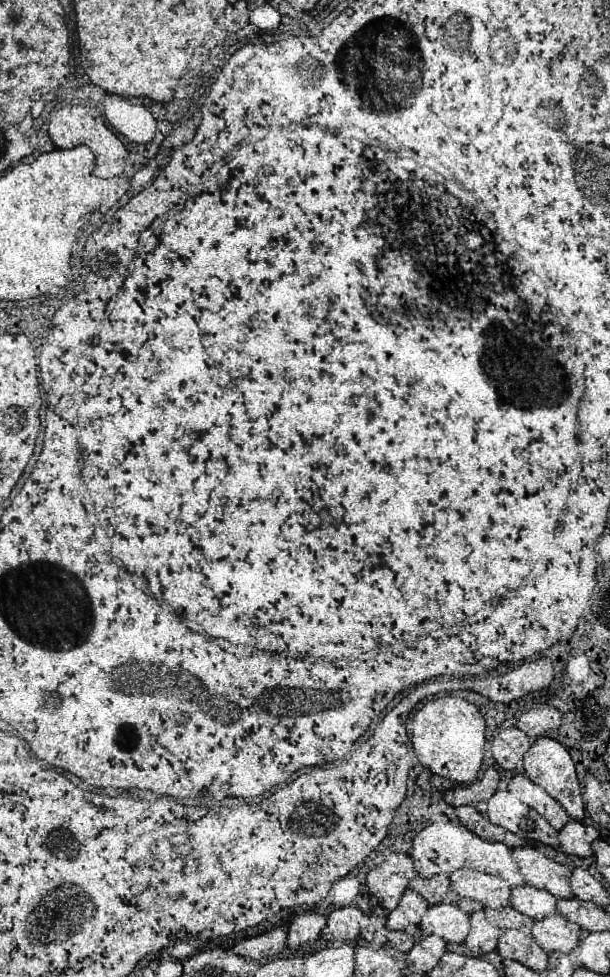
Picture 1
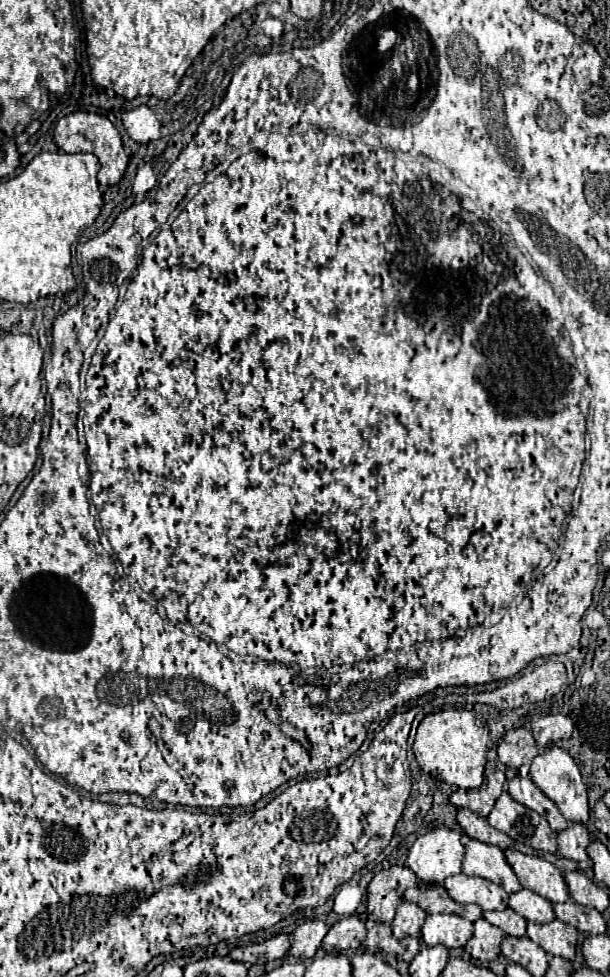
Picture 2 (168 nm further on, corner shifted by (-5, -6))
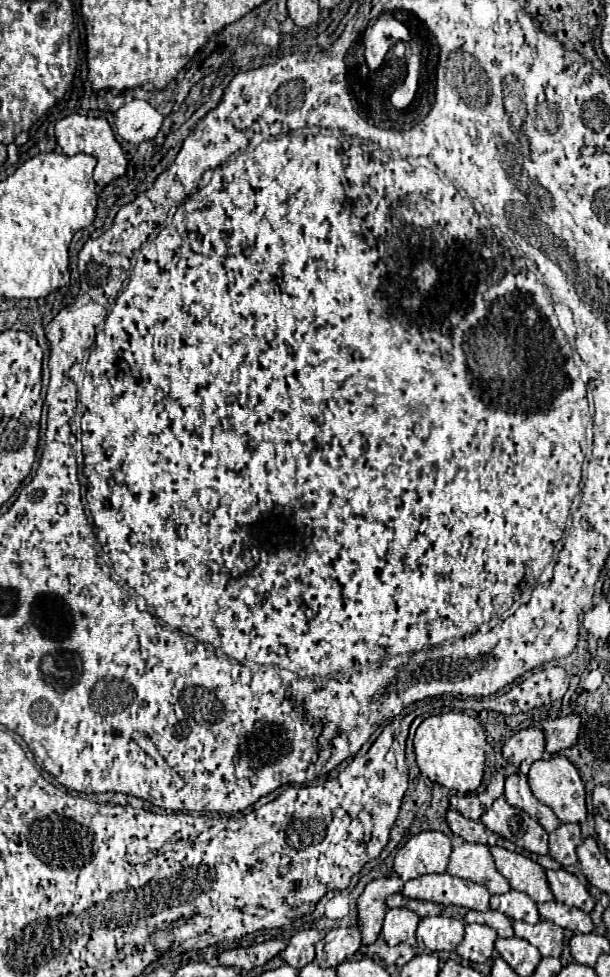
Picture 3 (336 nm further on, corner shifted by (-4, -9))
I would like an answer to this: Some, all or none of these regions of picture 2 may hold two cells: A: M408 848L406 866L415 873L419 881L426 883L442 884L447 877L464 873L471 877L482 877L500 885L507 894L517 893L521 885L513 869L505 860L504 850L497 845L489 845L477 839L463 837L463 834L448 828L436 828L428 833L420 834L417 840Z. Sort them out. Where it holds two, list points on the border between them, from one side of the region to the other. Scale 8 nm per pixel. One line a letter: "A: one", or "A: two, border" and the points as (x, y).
A: two, border (464, 839), (464, 853), (461, 862), (462, 871)

